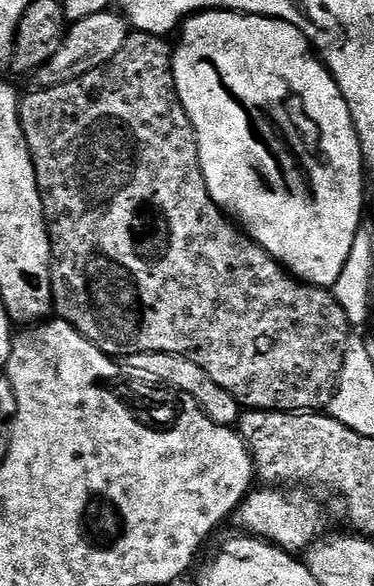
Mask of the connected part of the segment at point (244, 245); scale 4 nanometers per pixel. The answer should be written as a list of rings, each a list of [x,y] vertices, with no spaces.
[[[131,31],[130,36],[120,50],[120,54],[116,54],[116,58],[112,58],[112,62],[108,62],[104,66],[100,66],[96,70],[84,74],[79,80],[73,80],[67,84],[57,84],[55,88],[39,87],[37,89],[38,92],[30,92],[27,96],[25,93],[21,97],[20,111],[22,113],[22,129],[24,130],[24,138],[28,142],[28,150],[34,159],[38,189],[42,195],[42,205],[44,206],[44,214],[46,215],[46,228],[50,232],[50,255],[52,257],[50,269],[52,270],[54,312],[61,319],[67,320],[84,338],[92,341],[104,355],[111,358],[125,358],[132,354],[163,352],[164,354],[180,354],[184,358],[196,362],[196,366],[200,366],[200,370],[204,370],[204,374],[208,374],[208,378],[212,378],[212,382],[216,382],[216,386],[224,386],[224,390],[228,390],[228,394],[232,394],[232,398],[236,398],[243,409],[253,410],[255,412],[313,412],[315,410],[325,409],[329,405],[332,397],[334,397],[334,389],[338,386],[338,379],[344,366],[346,347],[352,335],[352,325],[348,314],[344,314],[344,310],[340,306],[338,299],[334,297],[333,291],[311,288],[310,285],[303,284],[302,281],[294,279],[287,269],[283,268],[278,261],[272,259],[255,240],[251,240],[242,231],[241,227],[231,217],[227,216],[219,208],[217,202],[208,194],[208,186],[204,182],[204,174],[200,170],[200,154],[198,153],[196,134],[194,133],[192,122],[188,118],[188,114],[178,97],[176,82],[174,81],[174,57],[172,55],[171,45],[168,46],[166,43],[167,41],[161,36],[153,36],[147,32]]]

